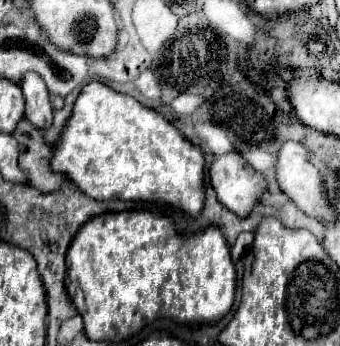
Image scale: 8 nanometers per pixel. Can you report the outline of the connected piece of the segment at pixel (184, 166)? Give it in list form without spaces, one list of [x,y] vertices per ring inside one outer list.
[[[90,82],[78,94],[72,116],[54,144],[50,166],[54,172],[64,174],[80,192],[94,200],[150,200],[166,202],[180,208],[188,216],[198,216],[204,202],[204,156],[200,148],[190,144],[164,116],[152,108],[142,106],[132,96],[114,92],[102,82]]]

